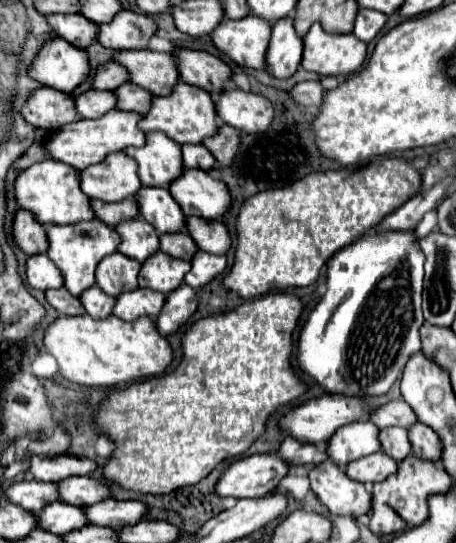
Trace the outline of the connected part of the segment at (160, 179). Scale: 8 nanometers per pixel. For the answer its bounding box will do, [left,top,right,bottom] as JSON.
[124,131,184,185]

